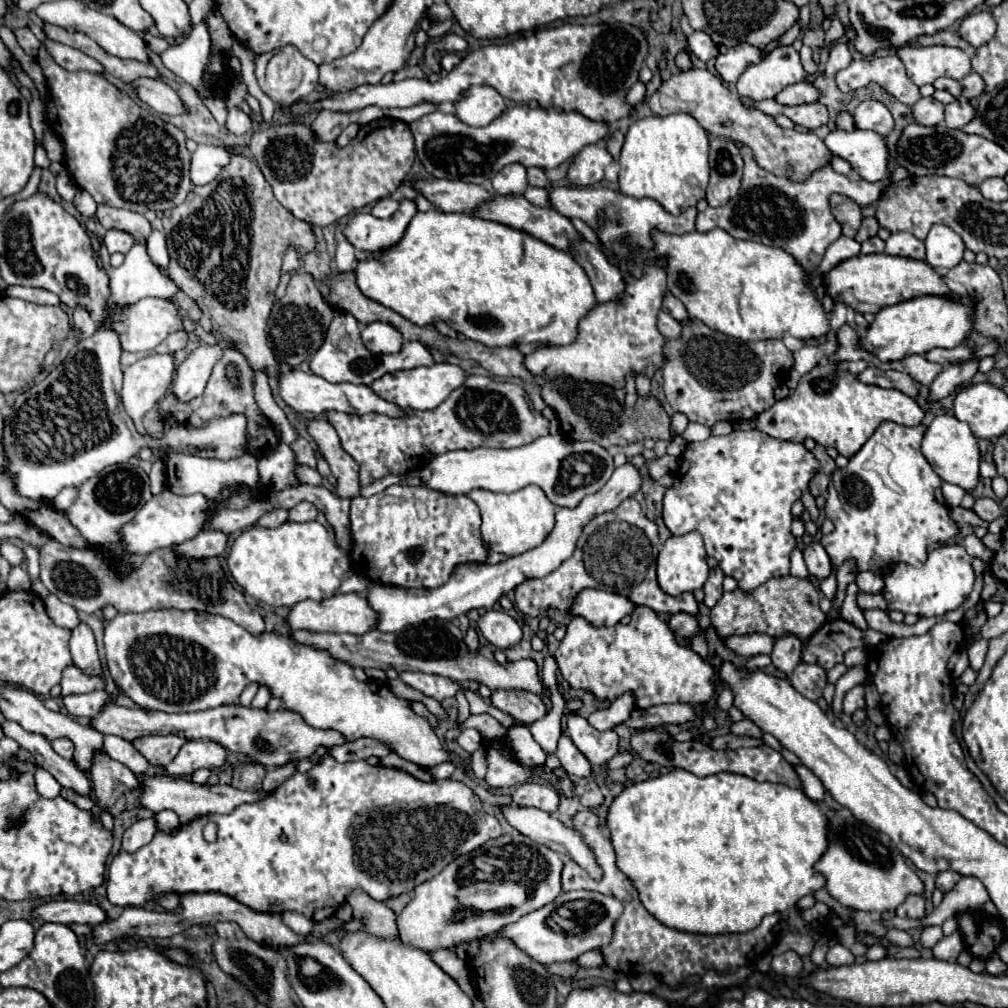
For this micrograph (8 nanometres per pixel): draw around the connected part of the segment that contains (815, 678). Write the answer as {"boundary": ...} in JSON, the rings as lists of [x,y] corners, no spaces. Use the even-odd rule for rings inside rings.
{"boundary":[[[799,662],[789,678],[797,692],[815,702],[821,698],[823,688],[827,684],[827,672],[819,664],[807,664],[807,662]]]}

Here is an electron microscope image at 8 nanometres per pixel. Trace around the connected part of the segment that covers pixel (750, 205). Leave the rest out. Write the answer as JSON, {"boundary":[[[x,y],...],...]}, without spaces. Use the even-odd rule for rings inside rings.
{"boundary":[[[743,146],[741,156],[745,160],[743,168],[743,182],[739,188],[739,194],[729,200],[725,206],[719,208],[707,208],[697,214],[697,232],[709,232],[713,228],[721,228],[733,238],[741,240],[753,240],[763,242],[767,246],[783,248],[785,252],[797,256],[797,262],[803,268],[817,268],[821,262],[821,256],[829,248],[833,240],[839,238],[841,228],[839,222],[833,218],[829,208],[829,196],[831,194],[845,194],[853,198],[857,204],[873,204],[879,200],[881,190],[889,184],[889,180],[881,180],[877,184],[869,184],[865,180],[849,180],[843,174],[837,174],[831,166],[823,166],[817,172],[811,174],[807,182],[793,184],[787,178],[777,178],[775,174],[763,170],[757,166],[753,152]]]}

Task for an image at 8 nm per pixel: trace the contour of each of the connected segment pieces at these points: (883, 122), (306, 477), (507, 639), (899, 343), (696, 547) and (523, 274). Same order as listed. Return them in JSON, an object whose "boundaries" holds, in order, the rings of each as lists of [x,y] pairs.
{"boundaries":[[[[865,100],[857,106],[855,114],[855,126],[859,130],[871,130],[881,136],[889,134],[893,130],[893,118],[891,112],[877,100]]],[[[299,464],[297,472],[301,472],[301,482],[307,482],[311,486],[323,486],[323,478],[315,468],[307,468],[307,466]]],[[[487,610],[479,622],[477,622],[481,634],[495,646],[501,650],[513,648],[523,640],[523,630],[521,626],[515,622],[515,618],[511,618],[507,612],[503,610]]],[[[921,296],[921,298],[905,300],[901,304],[883,308],[881,312],[875,314],[875,318],[869,324],[867,332],[863,336],[859,336],[859,348],[863,348],[865,352],[877,356],[881,362],[903,360],[903,358],[911,356],[911,354],[925,356],[933,348],[955,348],[955,346],[959,346],[963,342],[965,334],[973,328],[971,316],[973,316],[973,304],[963,304],[959,300],[959,296]]],[[[697,532],[671,536],[657,556],[657,580],[663,592],[679,596],[703,588],[709,574],[703,538]]],[[[437,208],[417,212],[395,246],[377,252],[371,260],[359,260],[355,278],[367,298],[395,310],[413,324],[447,322],[459,334],[491,348],[531,342],[569,344],[577,336],[577,320],[597,304],[589,278],[567,252],[505,224],[473,214],[445,214]]]]}

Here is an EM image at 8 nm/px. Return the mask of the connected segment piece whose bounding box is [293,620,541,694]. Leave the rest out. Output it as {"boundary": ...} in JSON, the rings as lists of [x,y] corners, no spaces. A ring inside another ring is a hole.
{"boundary":[[[429,620],[427,624],[407,626],[403,632],[379,632],[371,630],[361,636],[355,634],[315,634],[315,632],[293,632],[293,640],[301,640],[303,644],[317,644],[317,648],[329,650],[337,660],[345,660],[355,668],[395,668],[397,672],[413,670],[413,672],[429,672],[447,676],[457,682],[475,680],[493,688],[529,688],[529,692],[541,694],[541,680],[537,676],[537,666],[533,660],[519,660],[509,664],[499,664],[493,658],[493,652],[487,646],[479,646],[477,652],[469,652],[463,642],[461,630],[443,620]]]}

